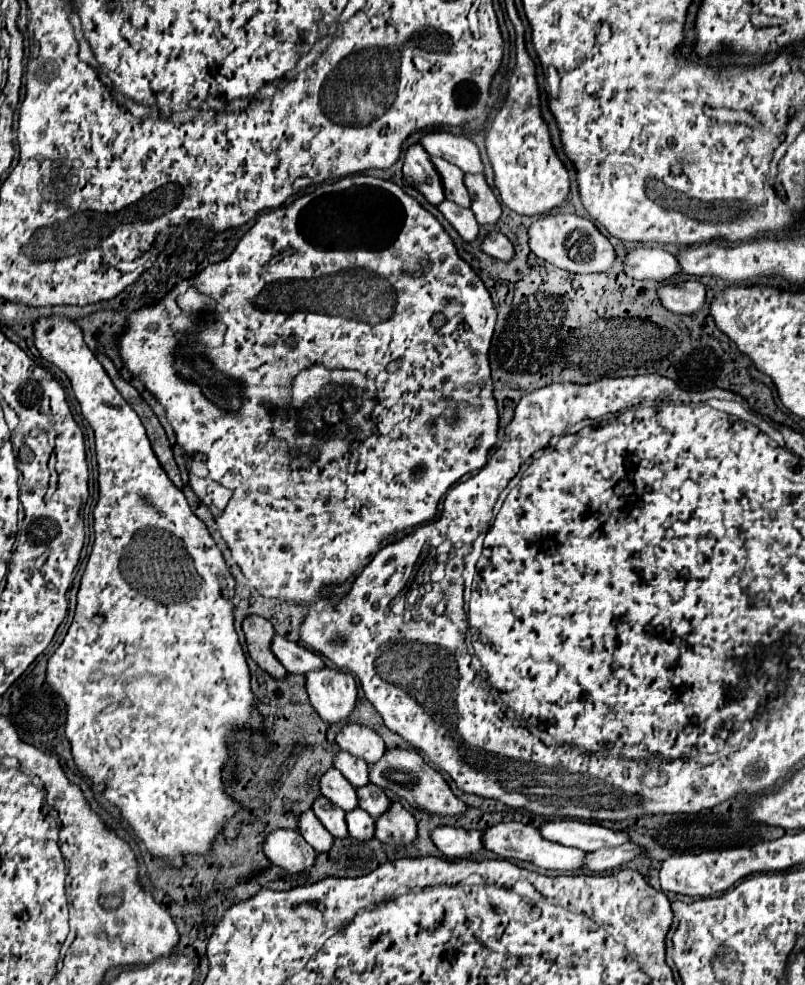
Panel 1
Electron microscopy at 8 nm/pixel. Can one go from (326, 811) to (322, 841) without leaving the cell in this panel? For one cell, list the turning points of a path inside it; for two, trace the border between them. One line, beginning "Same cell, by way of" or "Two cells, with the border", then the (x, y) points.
Two cells, with the border (312, 809), (316, 813), (318, 820), (324, 825), (324, 828), (336, 840)

